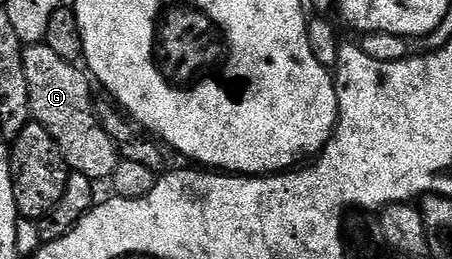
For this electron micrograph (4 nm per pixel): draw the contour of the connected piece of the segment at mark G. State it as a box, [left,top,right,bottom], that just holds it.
[21,44,120,180]

